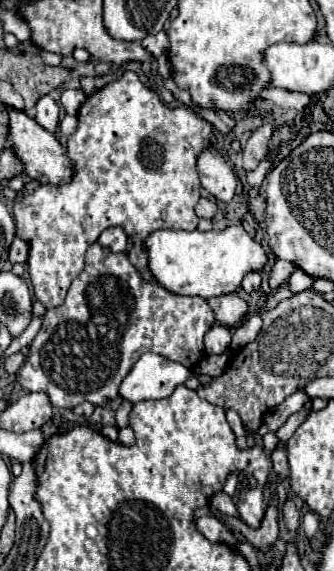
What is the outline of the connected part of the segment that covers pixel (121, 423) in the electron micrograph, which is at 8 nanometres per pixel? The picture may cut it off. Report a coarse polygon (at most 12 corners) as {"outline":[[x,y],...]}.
{"outline":[[126,400],[116,410],[116,426],[128,426],[132,404]]}

